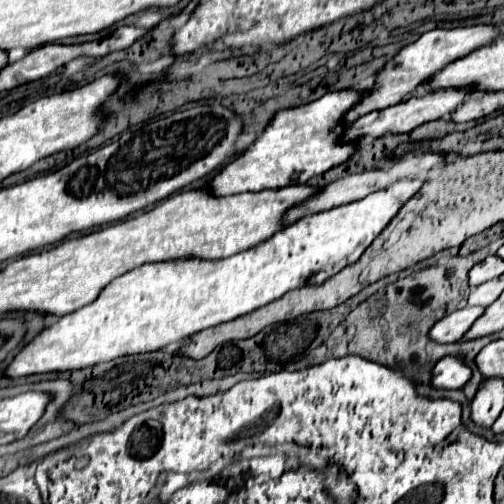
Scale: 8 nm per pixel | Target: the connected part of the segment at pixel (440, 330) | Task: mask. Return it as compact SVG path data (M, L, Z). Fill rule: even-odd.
M465 307L459 311L453 311L451 315L439 319L429 329L429 339L437 343L455 343L463 333L469 329L469 325L483 313L483 307Z

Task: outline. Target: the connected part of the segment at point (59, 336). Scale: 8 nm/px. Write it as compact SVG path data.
M401 179L359 201L307 215L275 233L271 241L263 241L263 245L255 245L255 249L247 249L235 257L217 261L181 257L145 263L107 285L93 303L49 325L13 359L5 375L21 377L47 371L73 371L121 355L157 351L183 337L263 307L291 289L321 285L345 265L359 261L363 251L381 235L421 185L421 179Z

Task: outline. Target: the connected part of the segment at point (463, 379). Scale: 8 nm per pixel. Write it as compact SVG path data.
M447 355L431 371L431 387L439 391L461 389L471 377L471 369L463 363L459 355Z

